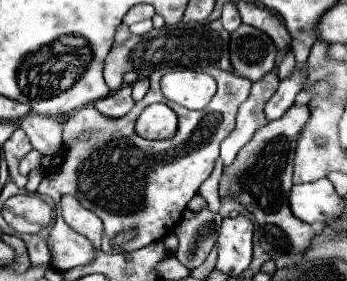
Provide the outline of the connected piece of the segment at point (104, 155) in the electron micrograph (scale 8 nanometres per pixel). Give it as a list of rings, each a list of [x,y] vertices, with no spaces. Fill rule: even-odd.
[[[208,65],[203,71],[217,81],[217,93],[205,109],[191,111],[167,101],[161,93],[159,79],[171,70],[163,67],[153,71],[149,75],[151,87],[147,95],[119,119],[103,117],[103,113],[99,113],[93,105],[85,105],[75,111],[63,125],[63,143],[71,149],[67,151],[63,165],[45,173],[37,189],[37,193],[49,195],[57,207],[63,195],[77,197],[85,209],[93,211],[103,221],[103,241],[111,241],[123,231],[135,231],[135,237],[119,247],[123,251],[137,251],[163,239],[163,235],[169,235],[175,229],[179,217],[183,217],[183,211],[187,209],[187,203],[199,191],[199,185],[211,175],[219,157],[219,145],[233,131],[237,109],[251,91],[251,81]],[[151,103],[171,103],[171,109],[179,117],[179,129],[173,139],[149,141],[135,133],[139,113]],[[83,131],[89,133],[89,139],[79,139]]]

